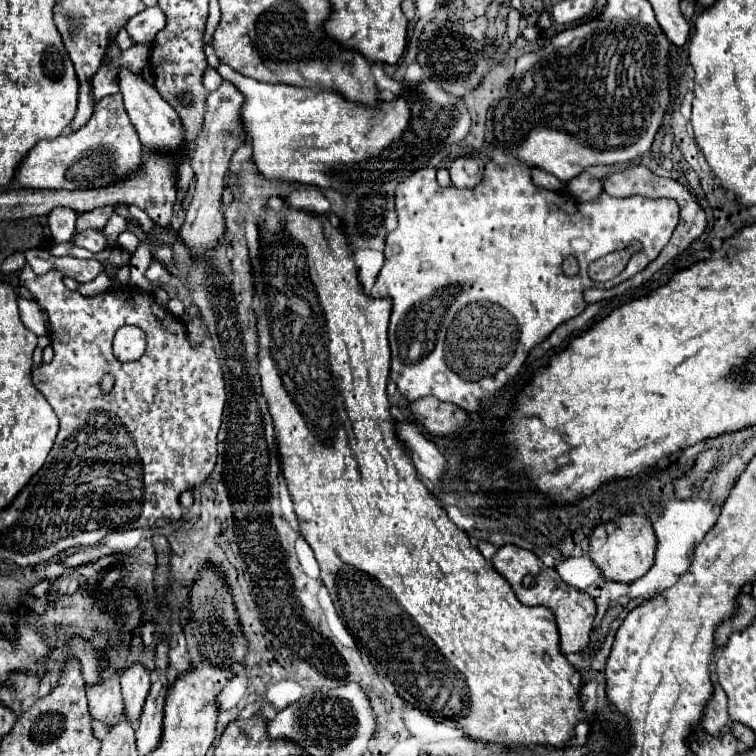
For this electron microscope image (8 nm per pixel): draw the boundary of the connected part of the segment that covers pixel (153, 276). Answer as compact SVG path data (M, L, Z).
M151 261L149 269L145 271L145 277L147 277L149 281L159 281L161 285L167 285L167 283L169 283L169 279L171 279L169 271L165 271L165 269L163 269L163 265L161 265L161 263L157 263L157 261Z

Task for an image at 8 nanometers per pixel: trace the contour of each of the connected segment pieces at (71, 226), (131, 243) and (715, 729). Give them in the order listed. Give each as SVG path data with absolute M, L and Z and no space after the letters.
M55 207L49 215L49 229L51 235L57 243L65 243L73 239L75 233L75 221L77 221L77 213L69 207Z
M131 231L121 233L117 239L119 239L119 245L121 245L121 247L125 247L127 251L131 251L131 253L135 251L135 247L137 247L137 243L139 243L139 237L137 237L135 233L131 233Z
M713 677L713 685L715 685L715 693L711 697L711 701L705 707L703 713L703 729L711 735L711 737L723 737L721 729L723 725L729 723L729 715L727 715L727 695L723 693L721 685L715 681Z

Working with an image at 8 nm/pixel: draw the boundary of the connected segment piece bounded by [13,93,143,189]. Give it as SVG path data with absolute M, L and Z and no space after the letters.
M121 93L103 97L85 127L63 133L51 141L39 141L15 171L13 185L23 189L97 189L127 177L139 167L141 141L123 107Z

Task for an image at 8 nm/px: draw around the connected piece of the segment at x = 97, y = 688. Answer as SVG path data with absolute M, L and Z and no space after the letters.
M119 671L113 673L107 681L99 681L95 685L89 685L87 699L89 699L89 711L91 711L93 719L113 725L119 719L119 713L123 711Z

